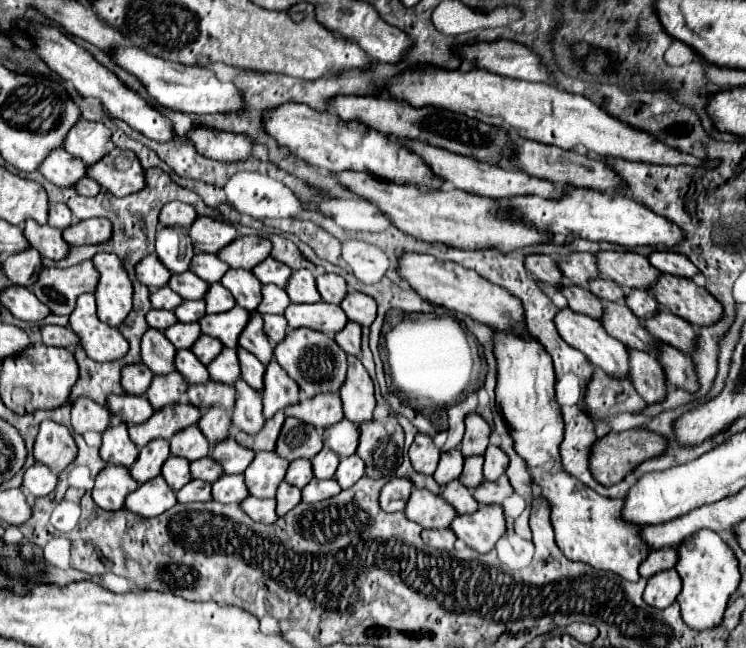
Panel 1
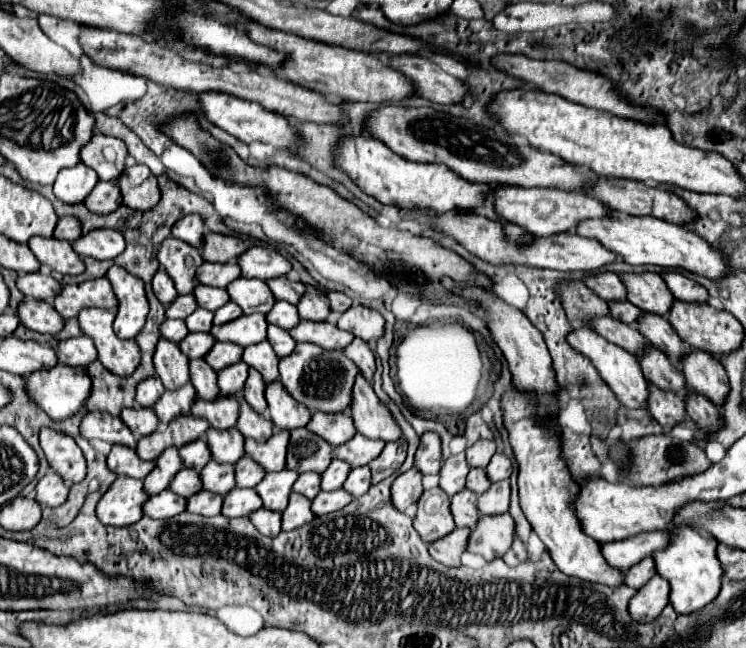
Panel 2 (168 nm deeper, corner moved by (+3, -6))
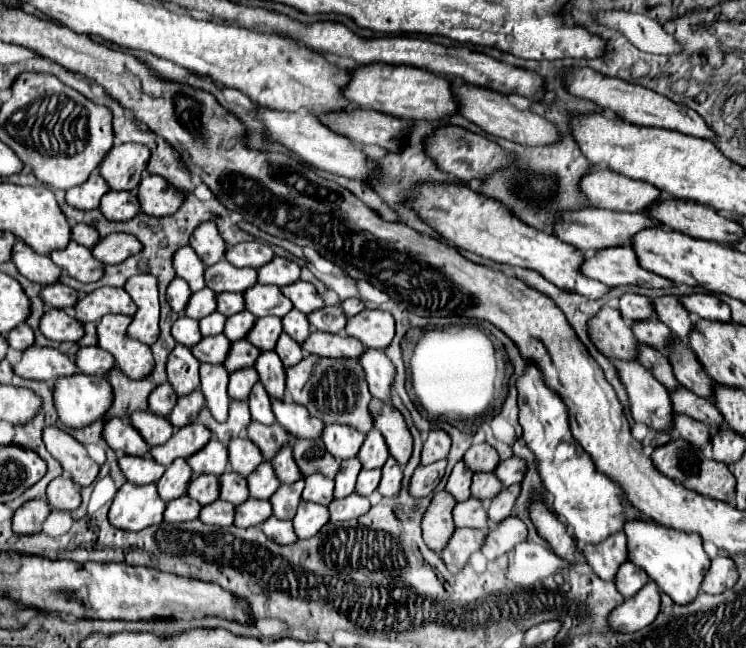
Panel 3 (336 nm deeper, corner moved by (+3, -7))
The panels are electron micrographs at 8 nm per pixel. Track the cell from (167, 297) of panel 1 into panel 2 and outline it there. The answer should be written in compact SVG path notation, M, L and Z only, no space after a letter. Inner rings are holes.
M179 295L169 307L167 307L167 317L169 319L185 319L197 309L197 299L195 295Z

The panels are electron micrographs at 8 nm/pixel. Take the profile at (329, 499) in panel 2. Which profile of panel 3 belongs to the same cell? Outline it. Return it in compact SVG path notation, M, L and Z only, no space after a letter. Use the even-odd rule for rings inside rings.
M351 494L347 498L335 498L331 500L329 508L329 518L331 522L339 522L339 520L353 520L355 516L361 516L369 510L369 500L359 496L359 494Z

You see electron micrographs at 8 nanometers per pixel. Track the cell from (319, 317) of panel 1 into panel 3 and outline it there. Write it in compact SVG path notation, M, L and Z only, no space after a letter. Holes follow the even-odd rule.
M311 332L309 338L301 344L305 352L317 356L333 356L333 358L357 358L363 352L363 344L357 338L347 334L323 334Z

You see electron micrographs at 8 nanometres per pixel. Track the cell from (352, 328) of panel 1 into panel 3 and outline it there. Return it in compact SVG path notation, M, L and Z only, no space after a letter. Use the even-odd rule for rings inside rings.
M365 348L365 352L359 356L359 364L365 370L369 392L379 400L389 400L389 390L393 386L395 376L391 360L381 350Z

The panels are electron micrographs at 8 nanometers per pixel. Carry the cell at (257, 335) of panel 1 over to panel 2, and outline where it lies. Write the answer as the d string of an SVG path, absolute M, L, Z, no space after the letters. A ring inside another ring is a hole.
M263 341L263 343L257 343L257 345L245 347L243 361L249 367L257 369L261 373L261 377L263 377L265 383L273 383L273 381L279 379L279 371L277 371L279 357L275 355L275 351L269 345L269 341Z

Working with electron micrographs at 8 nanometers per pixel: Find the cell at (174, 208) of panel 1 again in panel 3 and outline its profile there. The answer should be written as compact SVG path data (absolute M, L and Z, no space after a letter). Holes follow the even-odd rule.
M211 220L201 222L193 230L193 234L189 238L189 246L193 246L193 250L197 252L197 256L201 258L201 262L205 266L217 264L225 254L225 242L219 236L219 232Z

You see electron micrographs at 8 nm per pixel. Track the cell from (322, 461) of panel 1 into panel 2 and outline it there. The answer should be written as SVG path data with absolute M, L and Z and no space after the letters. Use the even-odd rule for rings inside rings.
M333 459L329 469L321 475L321 489L325 491L337 491L343 487L347 475L351 471L351 465L341 461L341 459Z

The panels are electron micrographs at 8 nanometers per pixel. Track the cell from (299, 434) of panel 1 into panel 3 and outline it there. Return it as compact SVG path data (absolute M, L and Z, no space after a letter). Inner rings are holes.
M297 438L293 444L293 458L303 476L311 476L319 472L327 478L335 478L339 470L339 462L327 452L321 438L313 438L313 440Z

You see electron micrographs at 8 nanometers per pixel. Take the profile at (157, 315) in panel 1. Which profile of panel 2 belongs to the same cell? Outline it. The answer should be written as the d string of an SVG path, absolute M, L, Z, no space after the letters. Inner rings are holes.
M167 319L163 325L161 325L161 335L169 341L175 341L179 343L181 339L185 339L185 335L189 333L189 329L185 327L185 321L177 321L177 319Z

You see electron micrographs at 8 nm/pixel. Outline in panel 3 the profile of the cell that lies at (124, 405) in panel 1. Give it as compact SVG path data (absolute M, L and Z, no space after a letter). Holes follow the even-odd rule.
M149 410L133 412L133 416L129 420L135 426L135 430L143 436L147 446L151 446L151 448L157 444L163 444L173 434L173 426L169 424L169 420L165 416L157 416Z

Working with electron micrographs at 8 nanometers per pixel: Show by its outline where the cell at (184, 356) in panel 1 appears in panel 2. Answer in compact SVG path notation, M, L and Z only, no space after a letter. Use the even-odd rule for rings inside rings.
M193 359L191 363L191 383L197 389L197 395L205 401L213 401L219 397L219 387L217 387L217 373L203 363L203 359Z

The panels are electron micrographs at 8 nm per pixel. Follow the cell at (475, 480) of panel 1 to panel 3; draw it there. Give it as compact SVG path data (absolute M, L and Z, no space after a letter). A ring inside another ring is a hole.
M479 472L473 474L473 482L471 482L471 494L479 500L491 500L493 496L497 496L497 492L501 492L503 484L497 480L495 474L489 472Z

